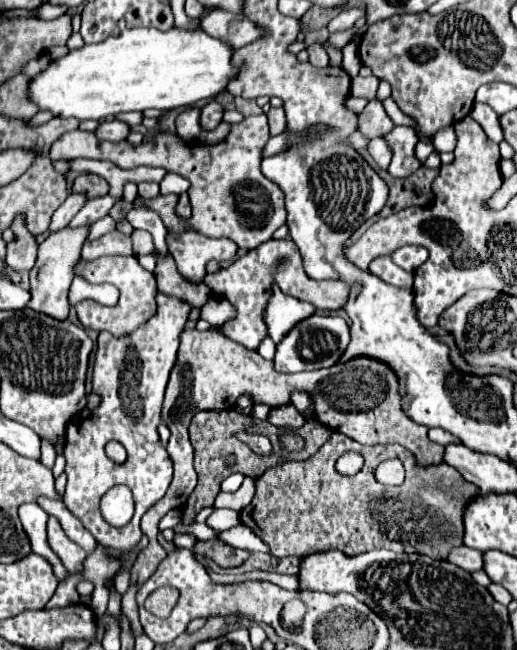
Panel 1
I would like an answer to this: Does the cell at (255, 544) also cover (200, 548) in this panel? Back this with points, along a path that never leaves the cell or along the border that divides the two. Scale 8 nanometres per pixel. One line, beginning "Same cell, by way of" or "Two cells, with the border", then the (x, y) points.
Two cells, with the border (218, 540), (223, 540), (225, 543), (228, 543), (233, 547), (244, 549), (245, 551), (250, 552)

